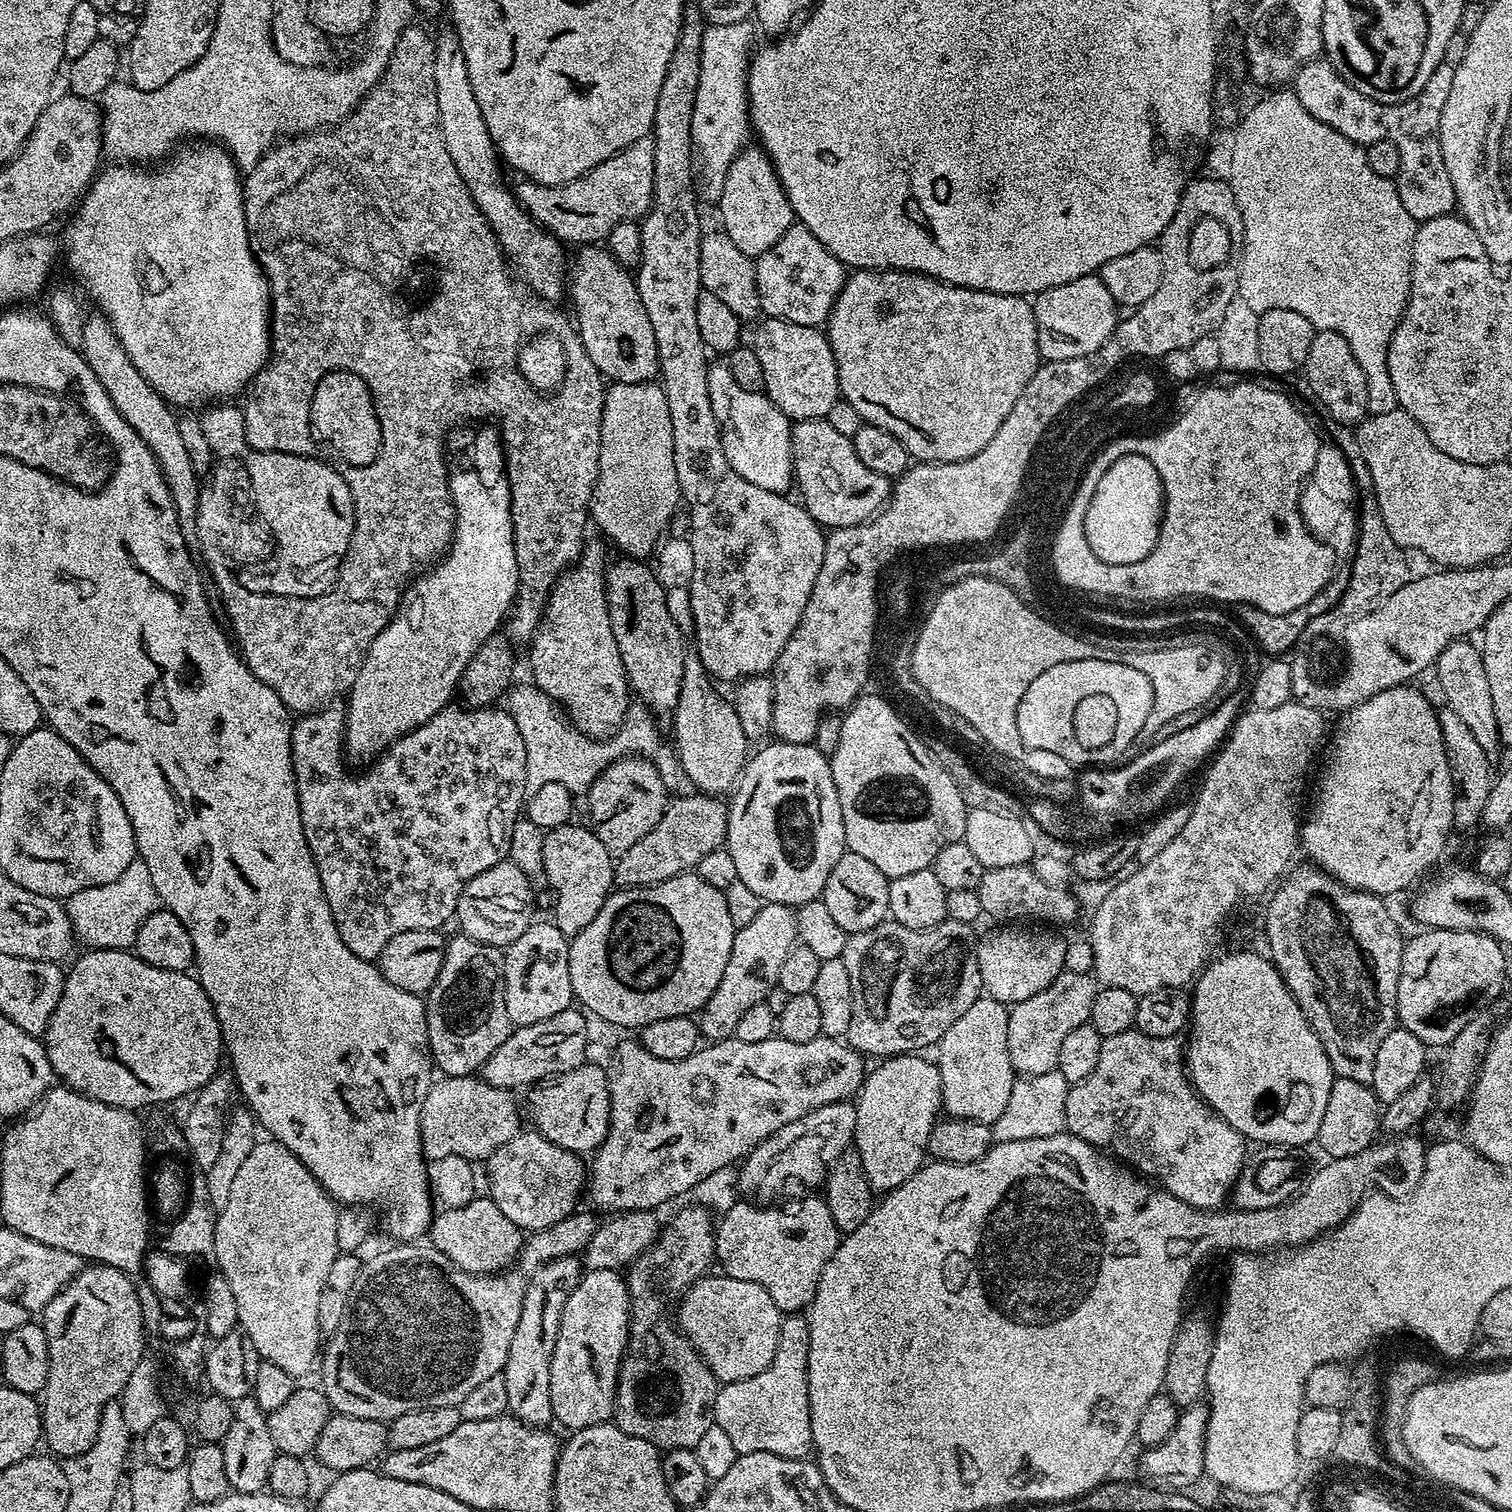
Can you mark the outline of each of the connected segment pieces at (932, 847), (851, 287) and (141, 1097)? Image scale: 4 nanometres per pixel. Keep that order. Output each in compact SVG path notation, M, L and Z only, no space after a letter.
M861 695L856 703L843 713L840 722L842 738L838 738L838 750L834 750L834 754L830 758L834 786L838 790L838 802L842 806L844 842L847 851L854 854L862 854L862 858L867 858L869 862L874 862L874 866L878 866L878 870L882 870L882 874L886 877L891 878L893 876L901 876L902 874L914 874L914 870L931 868L934 858L938 858L938 850L942 850L942 846L950 846L951 844L958 844L963 841L969 808L962 802L962 794L958 794L958 786L954 786L954 782L947 770L942 765L936 767L936 764L933 764L932 760L928 758L927 752L920 748L920 744L916 742L915 736L912 736L911 729L906 729L904 724L897 720L900 713L898 708L892 705L890 701L883 700L880 696L868 695Z
M853 271L845 279L844 288L836 299L832 312L828 315L826 335L832 347L834 362L838 366L841 397L846 402L850 402L850 406L854 406L858 414L862 414L866 424L882 426L882 430L890 430L890 434L894 434L894 438L898 438L898 442L906 446L909 457L933 464L958 462L978 454L978 450L982 450L982 446L986 446L990 438L998 434L998 426L1006 422L1006 414L1014 410L1014 402L1018 402L1022 390L1026 390L1030 378L1042 363L1032 306L1025 297L973 288L959 288L957 284L947 284L945 280L935 280L932 276L923 276L920 272Z
M93 948L85 953L71 961L72 969L67 969L62 998L58 998L58 1006L54 1006L54 1014L42 1037L53 1073L59 1079L61 1076L67 1087L110 1106L141 1110L151 1104L168 1104L183 1096L191 1097L221 1071L220 1056L222 1060L225 1047L220 1023L195 975L147 964L132 950Z

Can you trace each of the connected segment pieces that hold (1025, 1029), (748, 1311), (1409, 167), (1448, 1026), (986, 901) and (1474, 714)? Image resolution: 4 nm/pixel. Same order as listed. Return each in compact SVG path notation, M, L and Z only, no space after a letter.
M1069 972L1058 974L1046 990L1026 998L1008 1008L1008 1029L1006 1042L1010 1046L1012 1068L1021 1077L1046 1074L1055 1069L1058 1062L1058 1049L1070 1030L1088 1023L1090 1006L1098 991L1098 981L1092 972Z
M705 1274L680 1297L678 1327L721 1384L742 1382L770 1366L780 1341L782 1313L758 1282L742 1282L723 1274Z
M1324 58L1303 64L1292 77L1290 88L1296 93L1298 102L1302 102L1318 122L1326 122L1330 130L1338 130L1342 138L1350 138L1350 142L1361 146L1383 140L1398 146L1402 166L1394 183L1410 218L1423 222L1447 216L1456 208L1454 182L1450 182L1450 174L1446 174L1440 141L1442 110L1446 98L1450 98L1455 69L1455 64L1440 64L1438 70L1430 74L1430 82L1422 86L1420 93L1401 104L1383 104L1374 98L1366 98L1366 94L1358 94L1358 90L1343 80L1338 70L1334 70L1334 66Z
M1429 928L1420 930L1416 937L1404 945L1402 970L1398 978L1398 998L1396 999L1396 1019L1399 1027L1405 1028L1414 1038L1418 1038L1429 1049L1443 1049L1451 1040L1462 1034L1464 1027L1477 1019L1479 1008L1487 1006L1500 996L1504 979L1508 976L1508 960L1504 947L1494 938L1466 930L1442 930Z
M1023 864L1022 866L1002 866L1001 868L987 869L984 873L984 877L982 878L982 882L976 888L976 893L978 894L978 898L982 898L982 910L984 911L984 916L987 917L987 919L990 918L992 920L996 920L992 922L1040 922L1036 920L1049 920L1052 924L1068 924L1075 918L1076 912L1078 913L1076 898L1067 887L1063 886L1061 888L1055 888L1054 886L1050 886L1045 880L1038 878L1036 871L1026 864Z
M1459 640L1452 643L1436 659L1434 673L1445 705L1457 714L1477 739L1482 750L1489 758L1496 757L1502 745L1498 734L1498 722L1494 715L1494 702L1491 697L1490 682L1487 681L1485 664L1481 651L1470 644L1471 641Z

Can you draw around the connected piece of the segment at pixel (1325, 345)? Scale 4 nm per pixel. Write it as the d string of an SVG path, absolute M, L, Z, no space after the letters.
M1317 331L1314 342L1310 342L1310 354L1306 354L1302 376L1308 379L1309 390L1316 395L1317 402L1328 411L1332 422L1356 426L1369 415L1366 374L1362 374L1362 366L1358 366L1358 358L1354 358L1350 351L1350 342L1346 342L1342 334Z

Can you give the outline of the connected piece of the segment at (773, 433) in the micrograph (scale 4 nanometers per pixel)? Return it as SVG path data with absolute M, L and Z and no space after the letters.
M716 362L708 365L708 381L710 382L710 406L714 406L714 418L718 418L722 450L726 450L726 458L746 482L754 482L754 486L762 486L762 490L770 490L781 494L787 493L794 484L794 465L792 462L792 426L778 406L764 392L742 390L738 382L734 382L734 374L730 374L727 363Z

